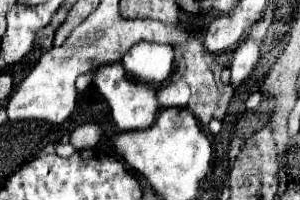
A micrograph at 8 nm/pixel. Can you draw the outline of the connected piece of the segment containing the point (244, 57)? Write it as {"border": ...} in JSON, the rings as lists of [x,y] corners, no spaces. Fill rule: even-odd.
{"border":[[[251,38],[243,40],[235,50],[235,58],[231,64],[231,86],[241,86],[249,78],[251,70],[257,64],[257,58],[259,58],[259,46]]]}

